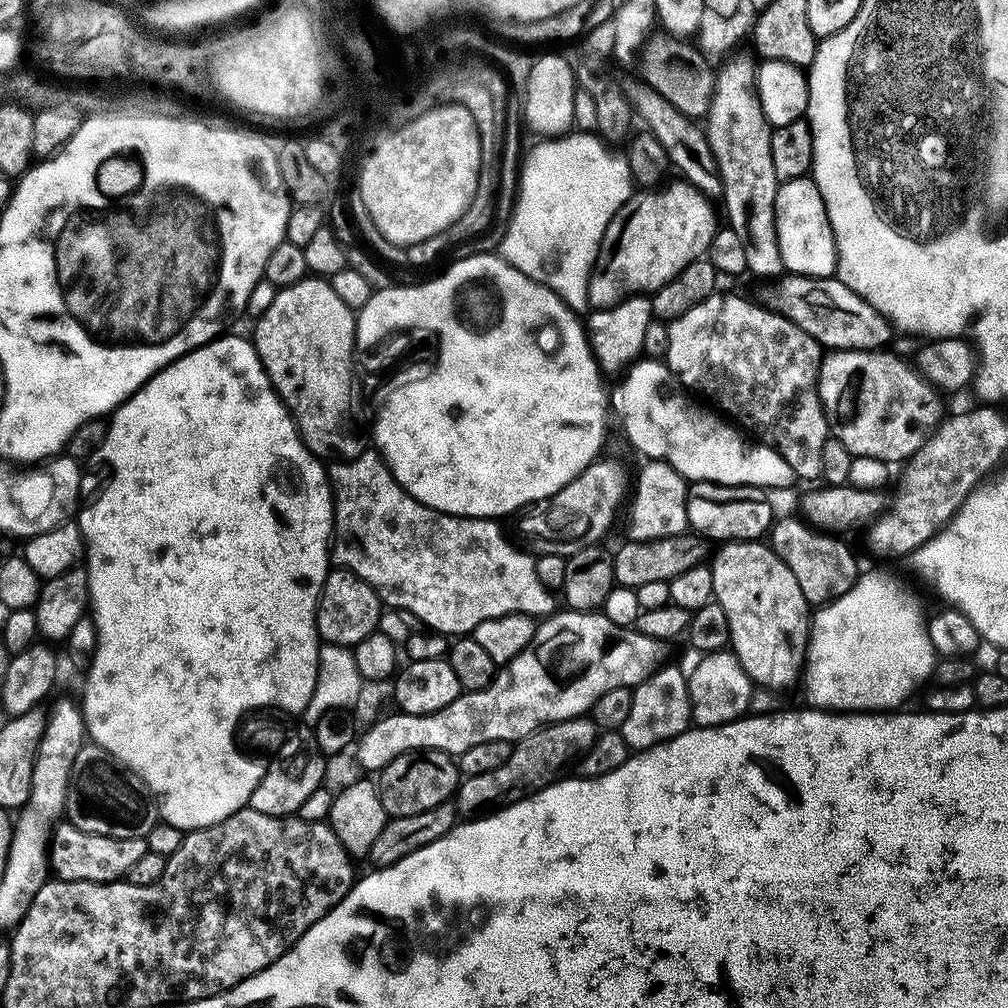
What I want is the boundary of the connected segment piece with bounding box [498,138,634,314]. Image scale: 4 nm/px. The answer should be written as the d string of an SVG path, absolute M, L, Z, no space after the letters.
M560 138L548 141L552 148L537 143L540 152L530 156L532 164L522 164L515 208L498 252L526 278L550 289L573 312L584 314L590 308L588 287L606 226L610 226L614 214L634 195L634 181L627 159L615 156L615 151L605 148L596 152L592 168L564 168Z

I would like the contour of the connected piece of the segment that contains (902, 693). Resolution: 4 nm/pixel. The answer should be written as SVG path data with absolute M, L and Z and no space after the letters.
M868 572L857 575L856 585L851 592L842 594L842 598L832 601L830 604L823 605L819 609L820 616L813 615L810 620L810 647L806 657L806 667L802 673L802 685L804 692L808 695L808 700L813 709L831 710L837 714L847 714L849 712L883 712L896 710L900 704L924 679L929 679L938 663L938 653L932 644L931 634L928 632L929 621L920 609L920 604L916 600L908 600L908 592L900 584L892 584L892 580L884 572Z

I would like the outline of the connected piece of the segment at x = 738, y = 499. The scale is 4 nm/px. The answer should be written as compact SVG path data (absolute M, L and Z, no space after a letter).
M696 482L689 487L686 514L693 533L719 542L756 542L774 523L769 493L763 488L749 488L746 484L718 484Z

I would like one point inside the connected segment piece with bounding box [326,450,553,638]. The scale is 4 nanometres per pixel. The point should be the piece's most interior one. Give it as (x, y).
(452, 572)

